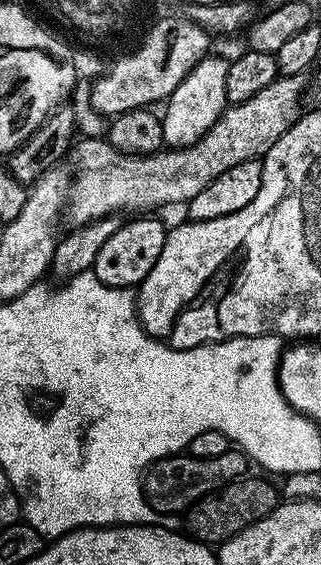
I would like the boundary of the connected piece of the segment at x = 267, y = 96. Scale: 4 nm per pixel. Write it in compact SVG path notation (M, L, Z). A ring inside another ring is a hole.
M283 76L272 82L272 86L264 86L260 94L252 94L248 102L231 104L224 108L220 118L212 127L188 147L178 149L159 150L148 156L132 156L126 152L118 151L111 146L108 140L99 137L85 137L79 145L75 145L74 152L79 156L78 164L81 172L73 177L70 185L70 194L64 209L64 220L69 227L78 227L89 224L93 220L101 220L109 215L117 215L124 212L134 214L139 212L152 212L154 208L160 208L168 204L189 203L200 194L209 182L214 181L234 166L240 166L242 160L256 160L266 155L266 151L283 136L289 128L298 121L300 109L298 103L302 100L302 76Z

